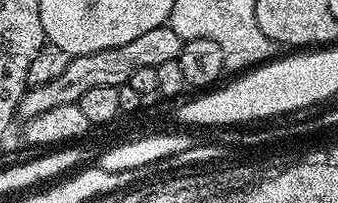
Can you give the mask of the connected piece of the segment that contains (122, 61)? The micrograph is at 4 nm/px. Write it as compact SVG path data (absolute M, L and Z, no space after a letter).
M163 25L156 29L148 29L148 33L136 37L136 41L128 41L128 45L73 56L68 69L64 69L64 73L60 73L60 77L56 77L56 81L48 81L48 85L30 87L27 90L26 94L22 96L22 103L18 106L18 115L23 120L27 120L40 113L46 113L48 109L56 109L56 105L77 103L80 97L84 97L84 93L88 93L88 89L96 89L99 85L118 88L123 83L129 83L132 73L136 73L136 69L159 67L164 65L164 61L177 59L183 42L184 40L169 25Z

